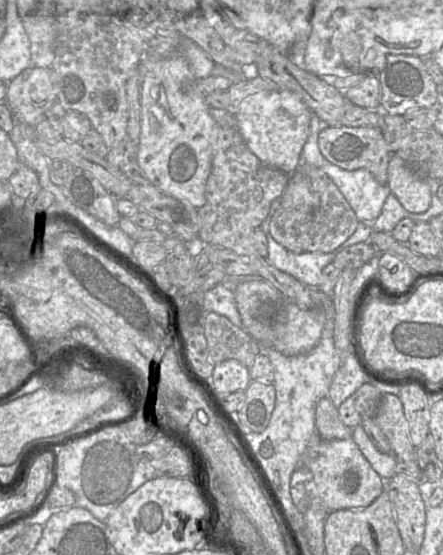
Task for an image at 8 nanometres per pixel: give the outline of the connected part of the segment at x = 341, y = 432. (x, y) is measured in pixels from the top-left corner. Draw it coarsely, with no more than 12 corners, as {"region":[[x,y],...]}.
{"region":[[327,397],[315,407],[315,428],[324,441],[351,438]]}

